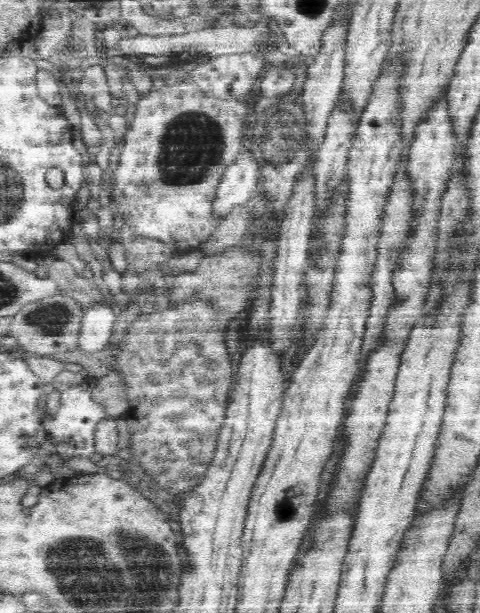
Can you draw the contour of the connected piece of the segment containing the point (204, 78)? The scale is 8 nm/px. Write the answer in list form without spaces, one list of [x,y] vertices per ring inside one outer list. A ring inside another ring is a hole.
[[[246,52],[216,56],[194,68],[198,70],[190,72],[189,76],[194,78],[202,92],[230,100],[252,92],[254,84],[266,73],[269,65],[262,54]]]

